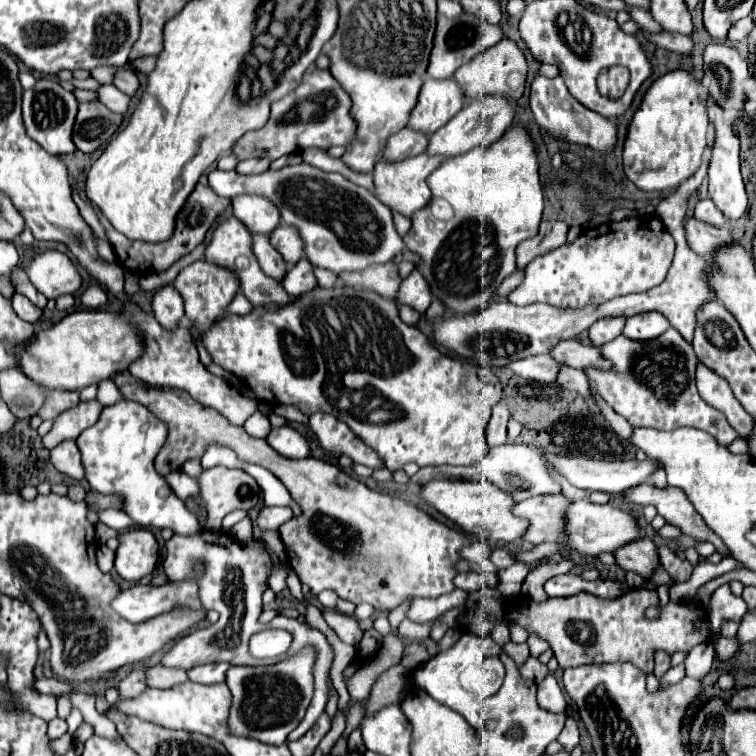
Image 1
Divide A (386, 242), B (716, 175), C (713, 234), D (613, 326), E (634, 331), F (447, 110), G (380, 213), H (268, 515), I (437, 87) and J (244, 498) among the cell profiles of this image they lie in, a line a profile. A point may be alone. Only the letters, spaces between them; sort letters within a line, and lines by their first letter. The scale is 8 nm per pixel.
A G
B
C
D
E
F I
H
J

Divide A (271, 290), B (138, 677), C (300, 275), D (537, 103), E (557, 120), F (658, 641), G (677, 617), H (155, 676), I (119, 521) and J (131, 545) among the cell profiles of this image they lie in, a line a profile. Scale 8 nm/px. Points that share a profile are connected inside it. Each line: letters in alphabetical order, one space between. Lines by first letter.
A
B
C
D E
F G
H
I
J

